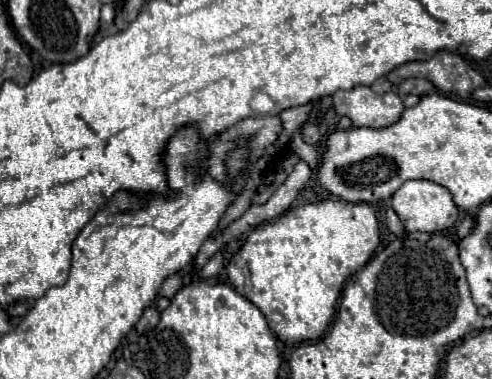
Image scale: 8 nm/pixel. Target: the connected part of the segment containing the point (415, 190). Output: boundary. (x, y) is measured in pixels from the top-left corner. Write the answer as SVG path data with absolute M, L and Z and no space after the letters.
M407 180L395 194L393 194L393 210L401 218L407 232L441 232L445 228L451 228L457 218L459 210L451 198L451 192L435 182L429 180Z

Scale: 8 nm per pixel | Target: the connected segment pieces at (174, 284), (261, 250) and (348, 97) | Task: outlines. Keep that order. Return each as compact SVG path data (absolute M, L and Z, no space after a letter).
M175 272L175 274L171 274L171 276L163 282L163 286L161 286L159 294L161 294L161 296L165 296L165 298L173 298L173 294L175 294L181 286L183 286L183 278L181 278L181 274L179 274L179 272Z
M327 198L321 202L309 202L291 208L287 214L273 222L257 226L243 248L235 254L229 266L219 274L219 280L235 286L239 294L249 298L267 318L271 330L279 340L293 344L303 340L317 340L327 330L335 304L341 294L343 282L367 264L379 244L379 222L371 204L345 202L339 198Z
M355 86L347 92L339 90L333 94L333 104L335 112L351 118L357 128L387 128L405 112L403 100L395 92L375 94L369 86Z

